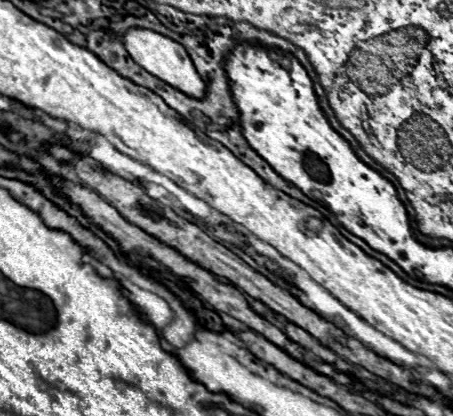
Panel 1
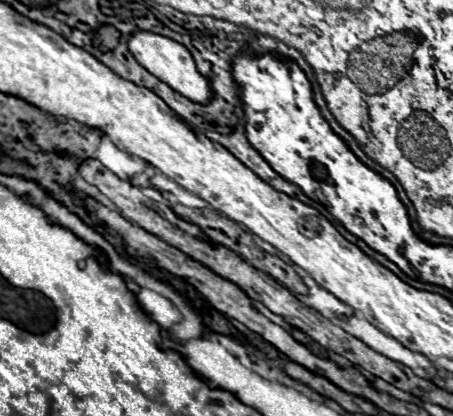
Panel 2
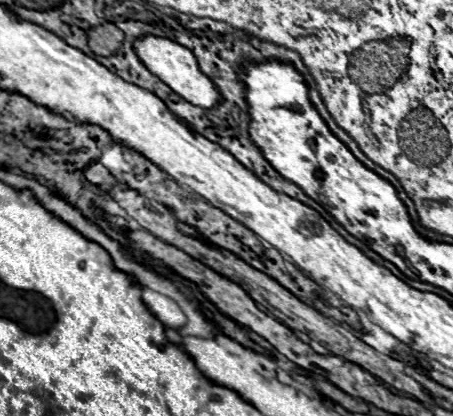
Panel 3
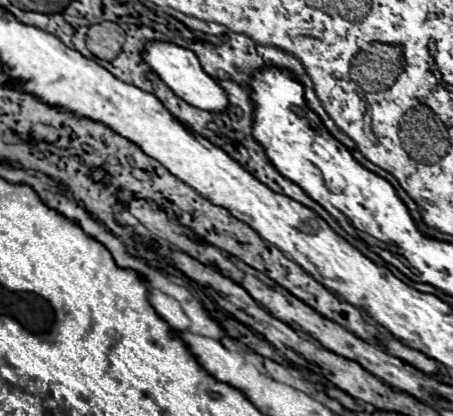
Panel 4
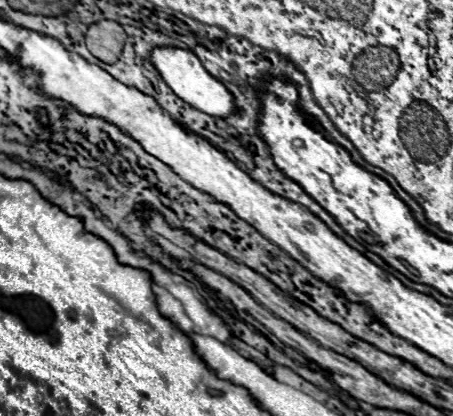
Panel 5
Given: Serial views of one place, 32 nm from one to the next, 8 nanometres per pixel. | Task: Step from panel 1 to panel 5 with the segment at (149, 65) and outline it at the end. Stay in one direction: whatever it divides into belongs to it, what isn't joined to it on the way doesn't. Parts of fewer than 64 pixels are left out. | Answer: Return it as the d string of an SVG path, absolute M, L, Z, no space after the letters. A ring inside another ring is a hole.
M156 48L152 52L152 62L162 74L164 82L172 88L172 92L184 102L188 102L192 108L198 108L200 112L208 112L210 116L216 118L228 118L238 108L232 92L228 92L228 88L220 84L220 80L216 80L192 52L180 48Z

